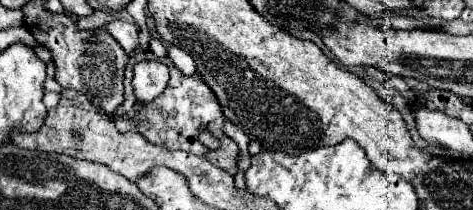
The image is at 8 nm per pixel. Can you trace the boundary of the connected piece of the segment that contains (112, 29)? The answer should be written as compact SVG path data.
M110 21L104 25L104 29L120 43L120 47L126 51L126 55L132 55L138 47L138 31L134 23L128 21Z

